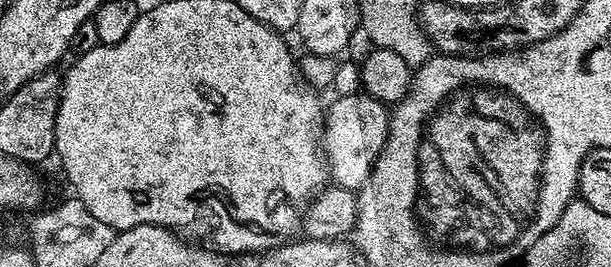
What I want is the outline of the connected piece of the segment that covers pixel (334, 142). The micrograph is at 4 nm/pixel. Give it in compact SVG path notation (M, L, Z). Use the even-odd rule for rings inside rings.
M364 93L343 95L334 100L333 112L330 115L328 112L323 123L323 154L327 175L336 186L357 193L369 180L373 162L381 156L389 140L390 112L386 104Z

